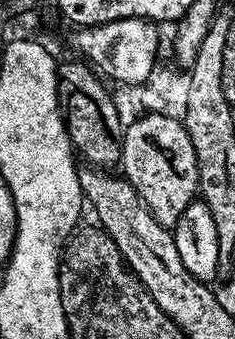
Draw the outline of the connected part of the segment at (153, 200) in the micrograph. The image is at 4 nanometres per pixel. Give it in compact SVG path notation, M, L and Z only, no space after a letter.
M145 113L139 116L134 124L127 126L123 133L121 174L136 189L136 193L144 201L144 205L160 221L160 225L174 228L184 217L184 209L195 202L198 190L198 166L196 165L196 149L192 147L192 140L186 132L181 119L173 119L159 113Z

